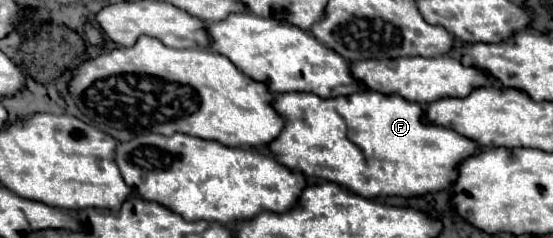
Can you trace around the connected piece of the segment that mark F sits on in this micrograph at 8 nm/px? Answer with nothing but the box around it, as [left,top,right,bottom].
[267,91,477,197]

